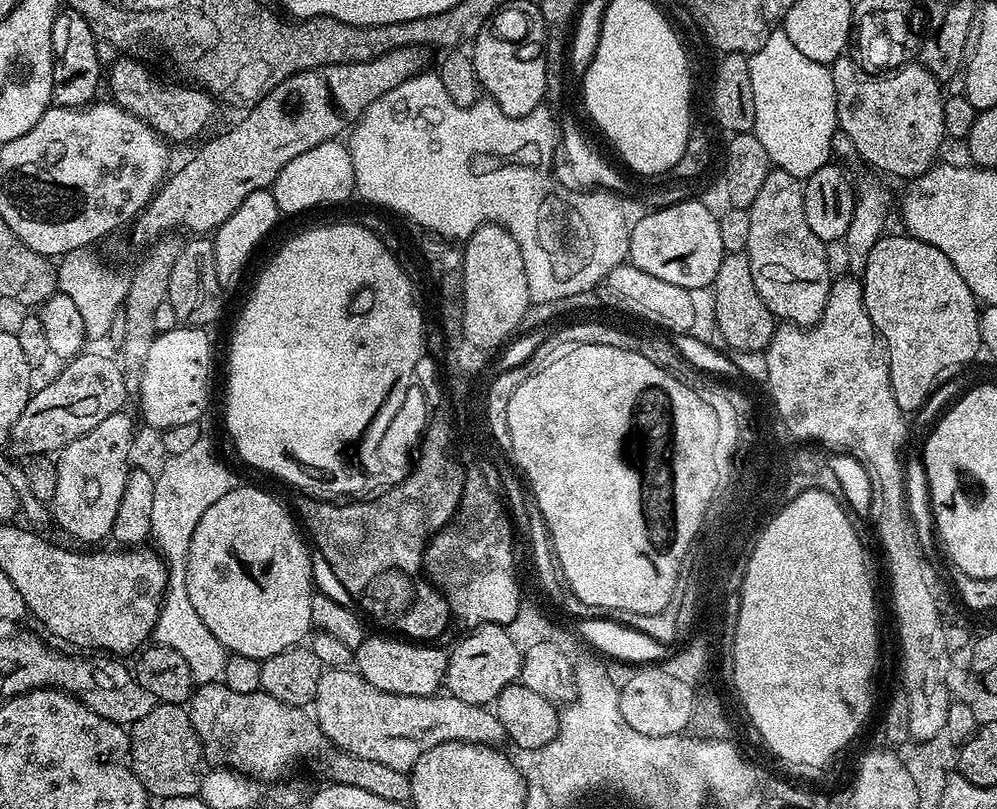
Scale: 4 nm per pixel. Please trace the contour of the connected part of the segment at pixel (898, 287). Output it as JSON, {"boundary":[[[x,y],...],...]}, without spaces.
{"boundary":[[[885,234],[878,242],[874,242],[862,273],[864,305],[870,314],[870,322],[874,322],[888,348],[890,386],[894,390],[894,402],[898,402],[905,414],[916,414],[944,376],[943,372],[948,372],[959,364],[970,363],[975,358],[976,351],[981,351],[981,309],[970,286],[962,282],[962,274],[954,270],[954,262],[950,262],[950,258],[942,254],[942,250],[907,234],[899,235]]]}

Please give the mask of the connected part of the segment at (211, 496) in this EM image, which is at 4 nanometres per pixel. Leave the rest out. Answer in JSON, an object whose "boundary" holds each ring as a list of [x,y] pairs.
{"boundary":[[[202,438],[190,450],[177,456],[165,459],[164,469],[155,473],[154,507],[150,513],[151,539],[156,540],[163,561],[168,566],[168,588],[164,592],[164,602],[156,619],[154,640],[161,648],[178,650],[186,666],[190,666],[190,674],[197,685],[215,684],[226,670],[229,653],[206,630],[206,622],[198,618],[198,610],[194,610],[190,602],[190,594],[186,590],[186,562],[190,550],[190,538],[194,538],[194,526],[202,522],[202,514],[222,498],[222,494],[234,487],[232,472],[216,457],[216,448]]]}

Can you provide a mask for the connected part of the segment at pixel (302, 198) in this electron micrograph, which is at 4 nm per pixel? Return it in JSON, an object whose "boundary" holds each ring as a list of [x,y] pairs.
{"boundary":[[[339,139],[327,140],[322,142],[322,146],[314,146],[314,150],[306,150],[306,154],[298,154],[298,158],[293,158],[291,162],[286,162],[286,166],[282,166],[270,191],[274,194],[274,202],[284,214],[308,212],[319,204],[342,203],[356,191],[354,162],[347,143]]]}

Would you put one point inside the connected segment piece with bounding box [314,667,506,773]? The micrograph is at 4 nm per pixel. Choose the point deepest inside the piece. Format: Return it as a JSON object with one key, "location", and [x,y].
{"location":[395,730]}

